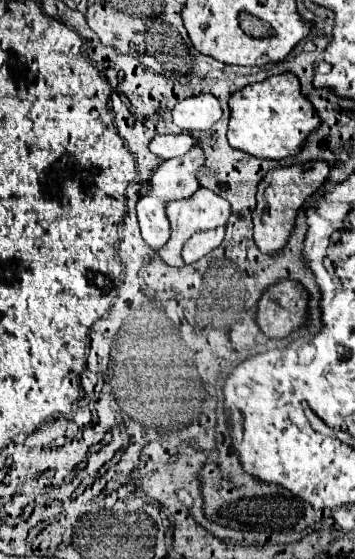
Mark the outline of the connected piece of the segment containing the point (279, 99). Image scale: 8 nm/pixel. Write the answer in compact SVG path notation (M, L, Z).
M292 72L248 84L230 96L228 142L258 158L286 158L294 156L304 144L306 136L320 126L320 118L310 106L310 100L300 94L300 82Z

